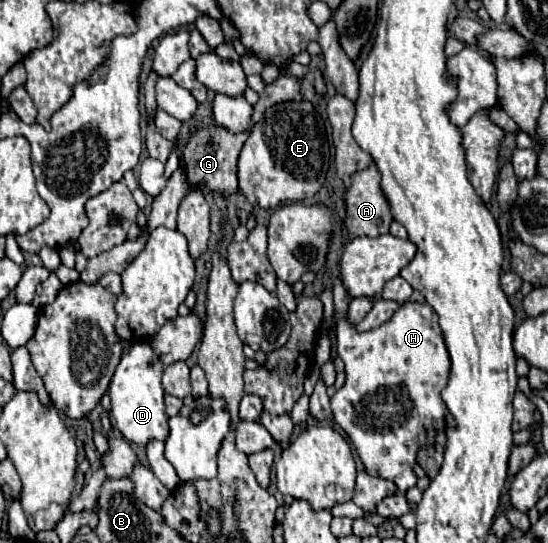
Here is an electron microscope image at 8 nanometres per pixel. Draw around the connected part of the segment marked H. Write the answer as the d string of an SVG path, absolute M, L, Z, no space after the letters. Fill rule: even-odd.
M334 281L334 311L338 315L336 321L336 333L338 333L338 357L346 363L346 383L340 391L336 391L336 395L332 397L332 413L334 413L334 421L348 433L348 437L352 439L358 457L362 459L366 471L370 475L378 475L382 479L394 481L398 491L408 491L416 485L416 475L412 471L412 463L416 461L416 451L422 445L432 445L434 443L434 433L442 431L446 427L446 423L452 423L450 419L446 421L446 405L440 399L442 389L448 383L448 375L450 375L450 355L448 349L444 345L444 337L442 331L438 327L438 315L434 313L434 309L428 303L404 303L400 305L400 309L394 313L394 317L390 321L386 321L384 325L380 325L378 329L366 331L366 333L358 333L354 331L352 323L348 321L348 295L344 293L344 285L340 281ZM386 393L398 397L400 393L404 395L404 407L402 413L394 413L394 415L380 415L380 411L388 411L388 403L386 403Z

